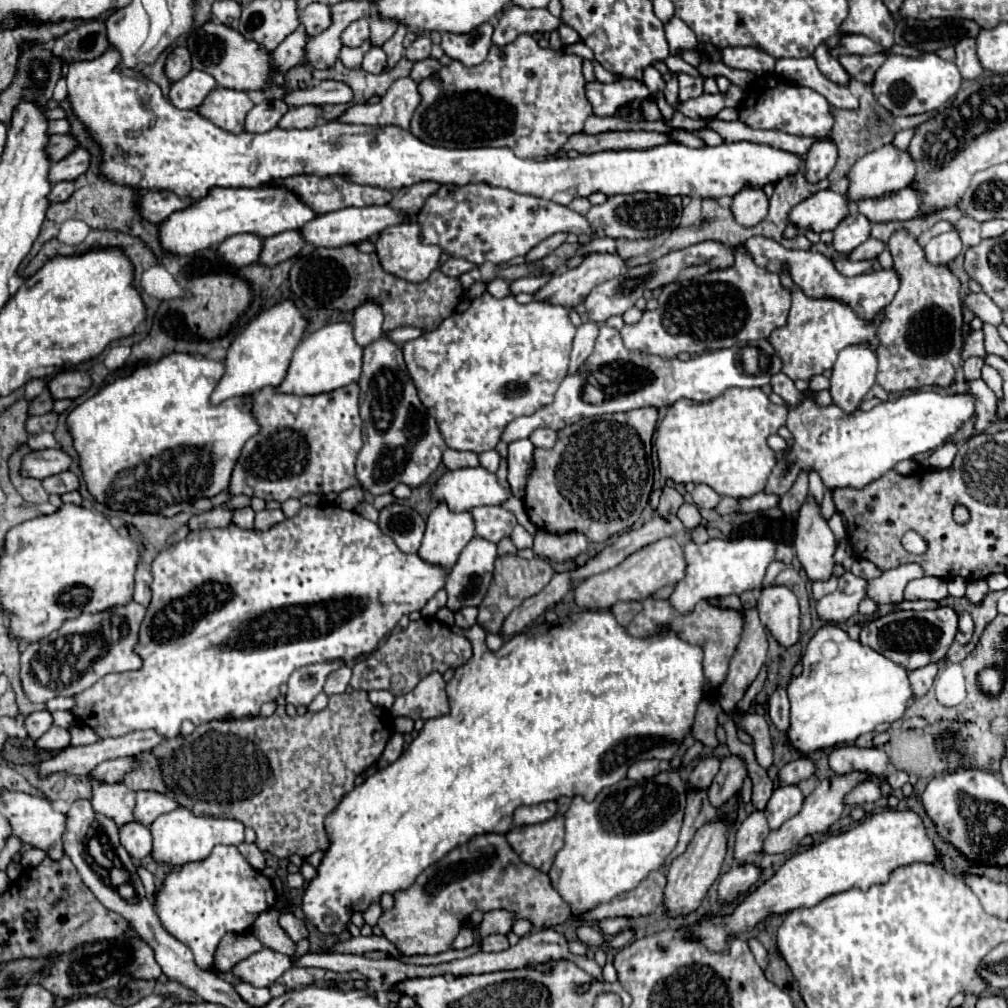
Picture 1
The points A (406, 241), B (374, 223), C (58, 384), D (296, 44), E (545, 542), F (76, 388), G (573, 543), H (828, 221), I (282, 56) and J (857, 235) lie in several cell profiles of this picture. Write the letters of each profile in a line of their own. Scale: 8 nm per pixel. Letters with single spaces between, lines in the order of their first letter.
A
B
C F
D I
E G
H
J

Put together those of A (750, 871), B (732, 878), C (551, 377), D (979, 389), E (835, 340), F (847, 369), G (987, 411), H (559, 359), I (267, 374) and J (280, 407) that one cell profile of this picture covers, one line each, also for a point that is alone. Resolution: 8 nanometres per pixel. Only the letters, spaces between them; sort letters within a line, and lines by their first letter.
A B
C H
D G
E
F
I
J

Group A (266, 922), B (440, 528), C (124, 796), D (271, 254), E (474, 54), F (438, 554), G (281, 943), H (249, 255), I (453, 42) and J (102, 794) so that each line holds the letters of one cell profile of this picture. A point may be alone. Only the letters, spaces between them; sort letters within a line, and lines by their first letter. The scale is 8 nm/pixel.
A G
B F
C J
D
E I
H

